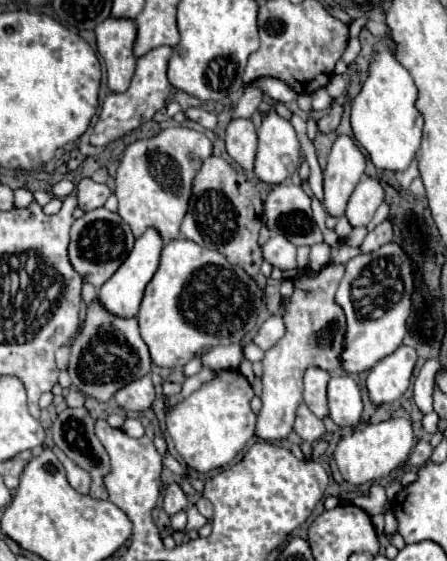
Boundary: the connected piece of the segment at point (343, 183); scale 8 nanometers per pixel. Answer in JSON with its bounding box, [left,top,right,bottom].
[321,135,365,217]

